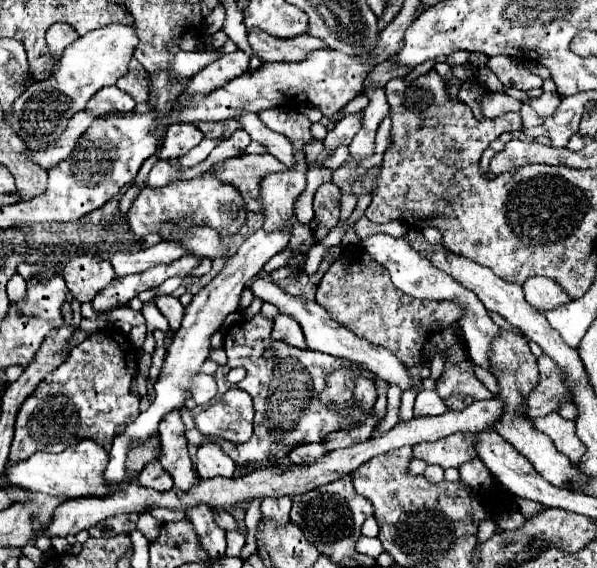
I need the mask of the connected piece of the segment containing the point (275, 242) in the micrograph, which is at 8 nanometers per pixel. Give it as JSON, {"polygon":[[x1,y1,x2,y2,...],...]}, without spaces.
{"polygon":[[259,229,239,247,239,251,233,257,229,257,225,261,225,267,219,271,219,275,193,297,191,305,185,309,183,323,177,329,177,333,167,349,167,359,165,359,163,371,161,371,165,377,155,383,155,393,157,393,155,403,147,411,139,413,135,423,127,425,125,433,121,433,113,439,113,449,109,451,111,459,109,459,109,465,105,471,105,479,109,483,113,483,113,485,121,483,123,479,127,479,131,475,125,469,129,447,133,443,141,443,141,441,149,439,151,435,155,435,161,417,165,417,165,413,169,413,173,409,181,409,185,405,185,399,191,397,191,377,195,377,199,373,199,367,203,365,203,361,207,359,207,355,211,351,211,343,209,343,211,335,217,333,219,327,223,325,223,321,227,319,227,315,239,307,239,297,241,297,245,285,263,269,263,265,273,255,277,255,279,251,285,249,287,241,289,241,289,229,281,229,281,231,273,231,273,233,265,233,263,229]]}

